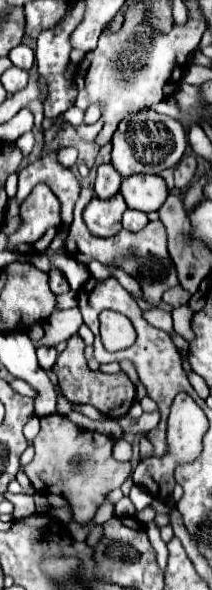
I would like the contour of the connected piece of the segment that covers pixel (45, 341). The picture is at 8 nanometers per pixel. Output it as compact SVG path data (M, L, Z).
M56 309L48 321L44 321L45 335L41 340L35 342L35 347L38 348L42 345L58 345L60 341L66 341L70 335L78 333L78 329L82 327L82 315L80 311L74 309L66 309L60 311Z

